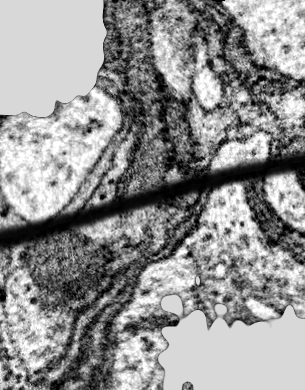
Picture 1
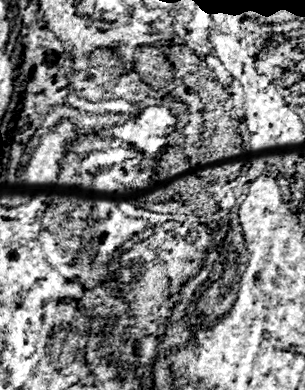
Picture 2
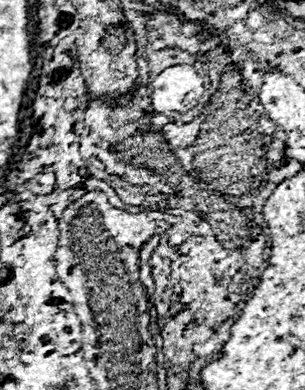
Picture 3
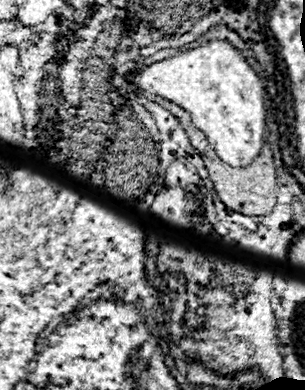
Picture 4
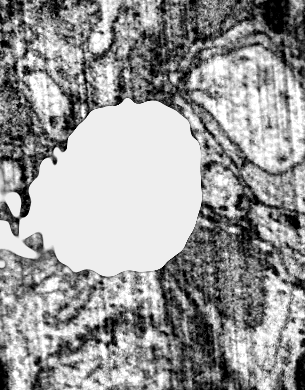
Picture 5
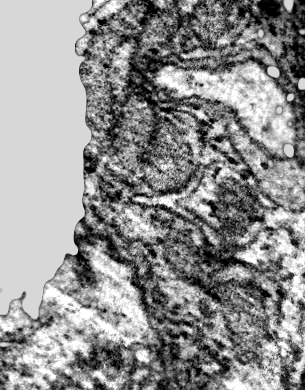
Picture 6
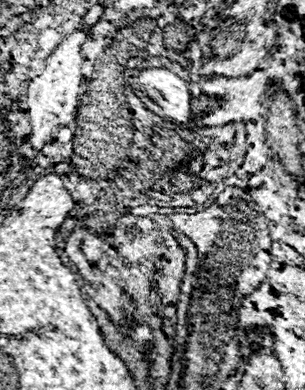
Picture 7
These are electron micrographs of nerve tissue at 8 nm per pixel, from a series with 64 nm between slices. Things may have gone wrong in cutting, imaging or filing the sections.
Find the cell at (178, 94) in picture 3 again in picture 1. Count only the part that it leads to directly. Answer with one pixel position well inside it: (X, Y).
(54, 130)

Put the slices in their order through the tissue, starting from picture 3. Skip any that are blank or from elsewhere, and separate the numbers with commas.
3, 7, 2, 6, 4, 5, 1

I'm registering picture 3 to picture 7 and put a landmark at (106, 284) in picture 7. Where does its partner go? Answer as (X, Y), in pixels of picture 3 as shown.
(221, 287)

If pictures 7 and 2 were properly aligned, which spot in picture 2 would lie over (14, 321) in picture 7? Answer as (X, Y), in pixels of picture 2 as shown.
(301, 333)

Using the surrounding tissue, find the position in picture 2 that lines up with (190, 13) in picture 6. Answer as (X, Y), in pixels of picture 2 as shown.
(125, 57)

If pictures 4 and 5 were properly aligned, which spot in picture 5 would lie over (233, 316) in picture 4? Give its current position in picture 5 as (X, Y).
(244, 361)

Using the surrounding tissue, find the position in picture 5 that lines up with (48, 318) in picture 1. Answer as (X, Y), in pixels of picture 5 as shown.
(247, 307)

